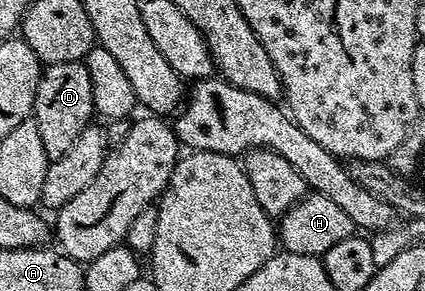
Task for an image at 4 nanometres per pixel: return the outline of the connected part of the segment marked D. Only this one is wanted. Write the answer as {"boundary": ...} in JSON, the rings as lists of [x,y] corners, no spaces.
{"boundary":[[[70,61],[46,66],[37,83],[37,95],[33,118],[40,128],[41,139],[50,162],[61,159],[73,143],[77,143],[77,135],[92,124],[96,116],[93,103],[93,79],[83,61]]]}

